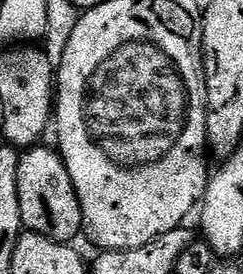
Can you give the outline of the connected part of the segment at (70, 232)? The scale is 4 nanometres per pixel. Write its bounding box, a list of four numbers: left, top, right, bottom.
[16,143,83,242]

